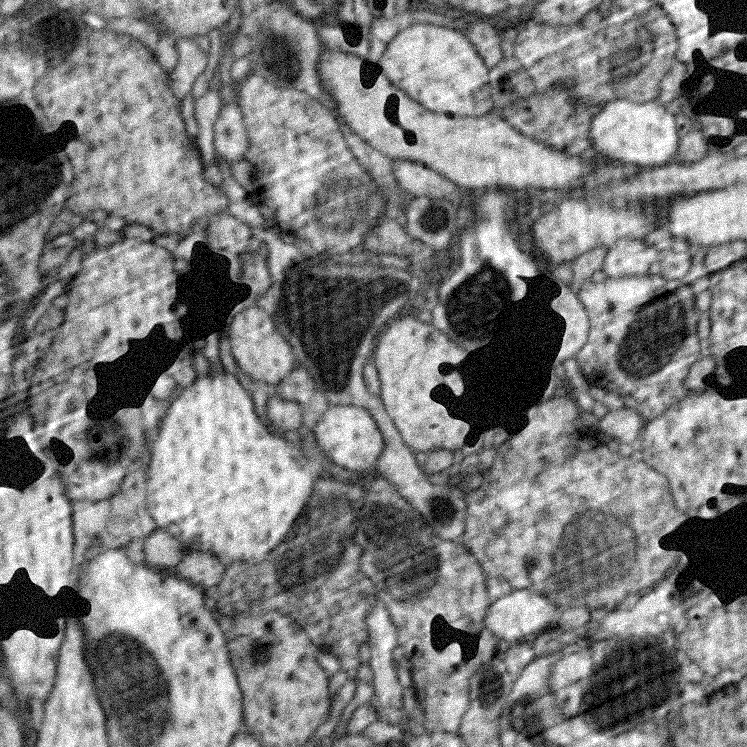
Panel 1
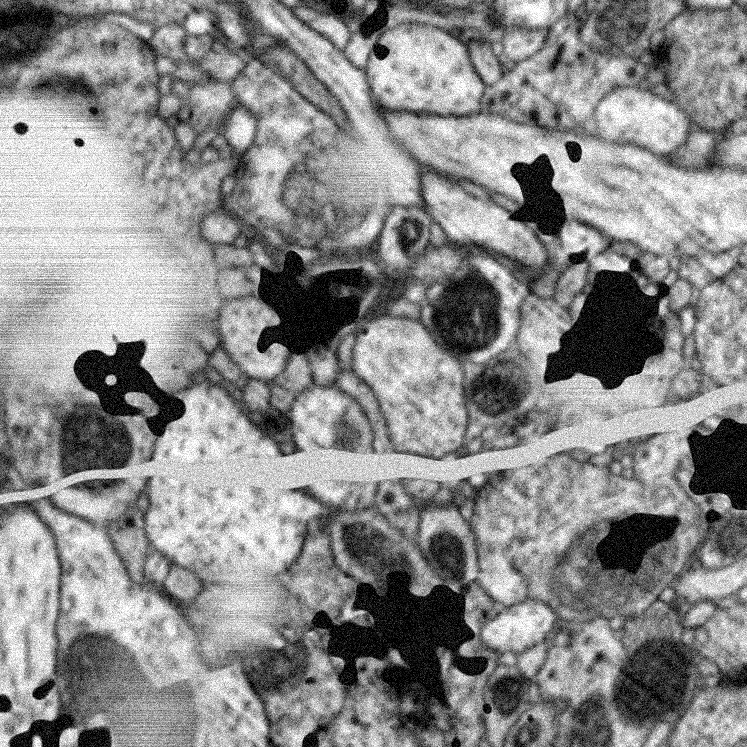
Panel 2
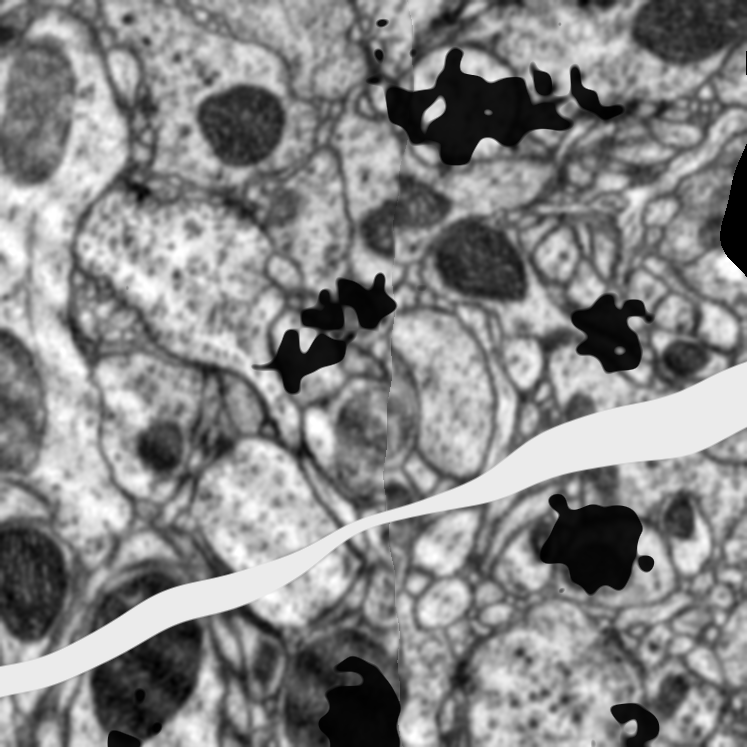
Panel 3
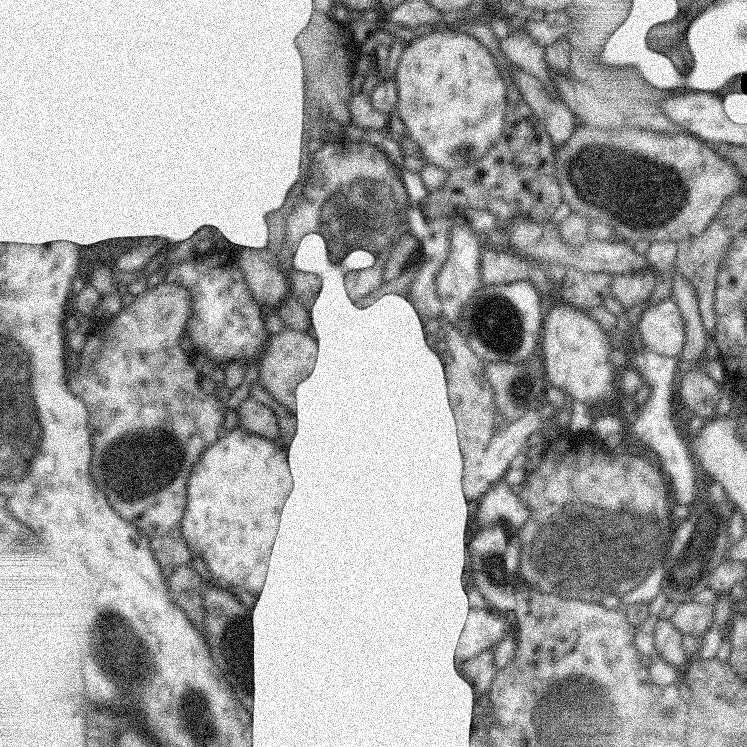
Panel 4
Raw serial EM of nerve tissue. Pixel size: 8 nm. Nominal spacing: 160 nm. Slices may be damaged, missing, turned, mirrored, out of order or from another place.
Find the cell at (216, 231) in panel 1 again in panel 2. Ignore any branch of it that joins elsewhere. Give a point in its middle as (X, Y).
(222, 228)

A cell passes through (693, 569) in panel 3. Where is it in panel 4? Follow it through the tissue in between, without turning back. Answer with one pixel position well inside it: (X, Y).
(655, 427)

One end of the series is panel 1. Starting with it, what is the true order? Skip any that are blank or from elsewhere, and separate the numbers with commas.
1, 2, 4, 3

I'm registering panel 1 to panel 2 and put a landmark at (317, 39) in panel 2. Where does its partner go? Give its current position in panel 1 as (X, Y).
(334, 47)

